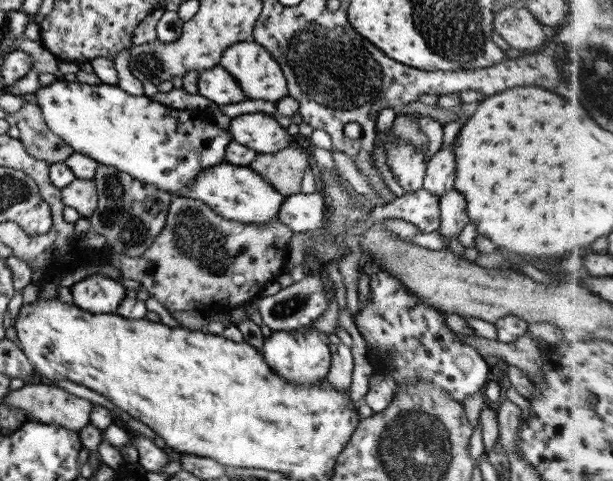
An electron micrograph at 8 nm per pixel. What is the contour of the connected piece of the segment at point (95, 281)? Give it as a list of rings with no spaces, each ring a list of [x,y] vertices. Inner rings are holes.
[[[90,275],[69,288],[72,303],[90,313],[114,313],[125,298],[125,288],[112,278]]]

